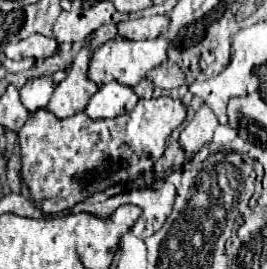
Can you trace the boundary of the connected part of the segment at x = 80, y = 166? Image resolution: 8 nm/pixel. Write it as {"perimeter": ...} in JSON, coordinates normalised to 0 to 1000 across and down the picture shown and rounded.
{"perimeter":[[[622,357],[517,372],[494,416],[472,416],[419,446],[345,446],[315,416],[277,424],[262,439],[210,439],[172,401],[135,409],[105,431],[97,461],[67,491],[75,520],[75,580],[82,580],[82,677],[105,691],[120,751],[172,803],[217,796],[247,773],[270,773],[285,751],[307,751],[367,714],[442,714],[472,691],[472,677],[509,669],[524,647],[569,632],[577,602],[607,580],[622,550],[622,520],[644,483],[659,483],[697,439],[697,401],[674,372],[644,372]]]}

